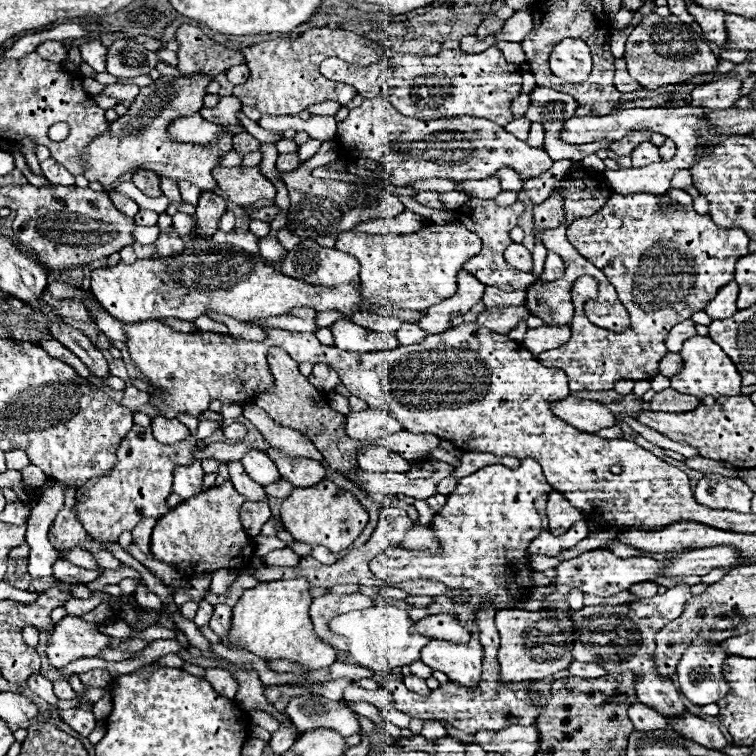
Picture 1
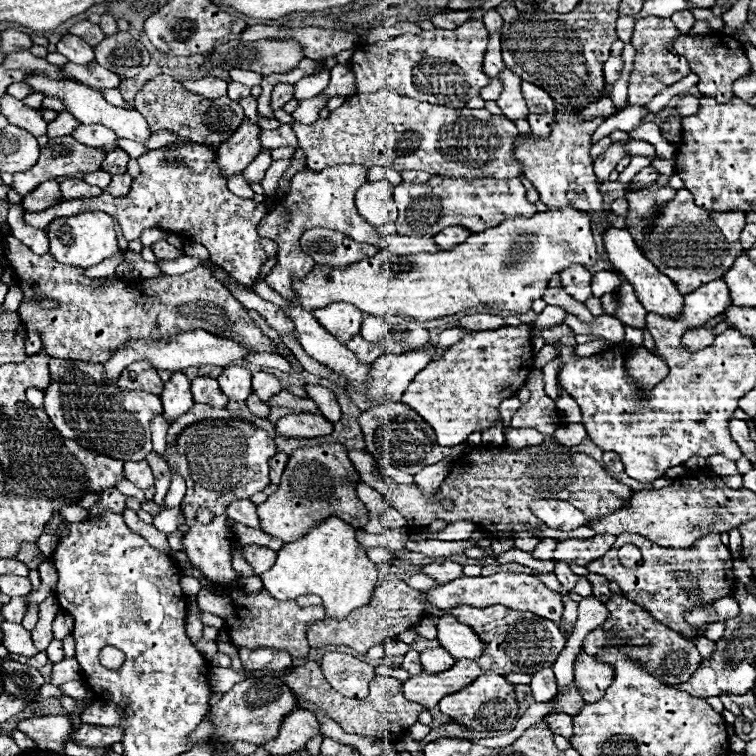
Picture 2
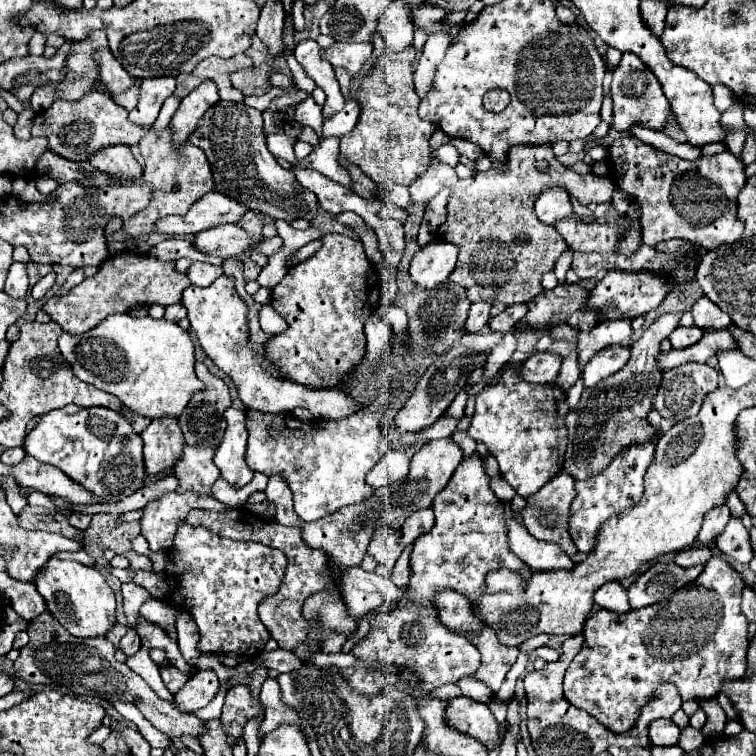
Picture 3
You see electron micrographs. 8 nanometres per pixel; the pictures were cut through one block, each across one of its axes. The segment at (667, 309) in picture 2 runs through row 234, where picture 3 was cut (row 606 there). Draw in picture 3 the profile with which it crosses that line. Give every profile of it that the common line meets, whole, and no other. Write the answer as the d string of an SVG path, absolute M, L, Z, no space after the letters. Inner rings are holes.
M608 582L608 584L604 584L594 594L594 600L596 600L596 604L600 608L606 608L606 610L612 610L612 612L618 612L618 614L624 614L624 612L630 610L628 592L626 592L626 588L620 582Z

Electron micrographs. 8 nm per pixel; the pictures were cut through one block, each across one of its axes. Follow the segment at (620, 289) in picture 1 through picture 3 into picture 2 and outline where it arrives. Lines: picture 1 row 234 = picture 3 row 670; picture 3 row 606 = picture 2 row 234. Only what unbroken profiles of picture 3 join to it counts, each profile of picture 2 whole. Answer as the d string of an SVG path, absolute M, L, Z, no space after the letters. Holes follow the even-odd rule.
M680 188L672 200L656 208L656 218L652 224L646 228L646 238L644 238L644 248L642 254L664 272L664 276L672 278L680 294L688 294L700 284L708 284L708 280L718 280L722 278L734 264L738 256L742 256L744 248L740 246L740 232L744 226L684 226L684 224L746 224L746 214L744 212L710 212L708 220L704 222L704 210L698 208L692 200L692 194L686 188Z

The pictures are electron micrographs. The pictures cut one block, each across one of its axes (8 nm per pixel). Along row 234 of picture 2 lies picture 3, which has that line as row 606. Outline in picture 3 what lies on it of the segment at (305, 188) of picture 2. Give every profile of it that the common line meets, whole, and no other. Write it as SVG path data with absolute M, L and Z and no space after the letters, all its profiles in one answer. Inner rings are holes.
M192 510L186 518L186 522L190 526L204 526L208 530L212 530L216 536L224 536L224 538L232 538L232 540L244 540L244 542L260 542L272 548L278 548L286 554L288 558L288 570L286 570L286 578L278 590L278 594L270 596L268 600L264 600L260 604L260 620L264 622L264 626L270 630L272 638L278 642L278 646L282 650L294 650L300 642L306 640L308 628L310 624L302 618L302 604L304 600L326 588L326 578L324 572L328 570L328 556L324 556L322 550L310 550L302 536L300 536L300 528L288 528L288 526L280 526L274 520L260 520L256 516L250 516L246 510L230 510L230 512L212 512L212 510ZM348 568L340 578L340 590L350 616L360 620L368 612L380 608L384 602L398 608L406 598L408 586L398 588L386 576L368 574L362 568Z

